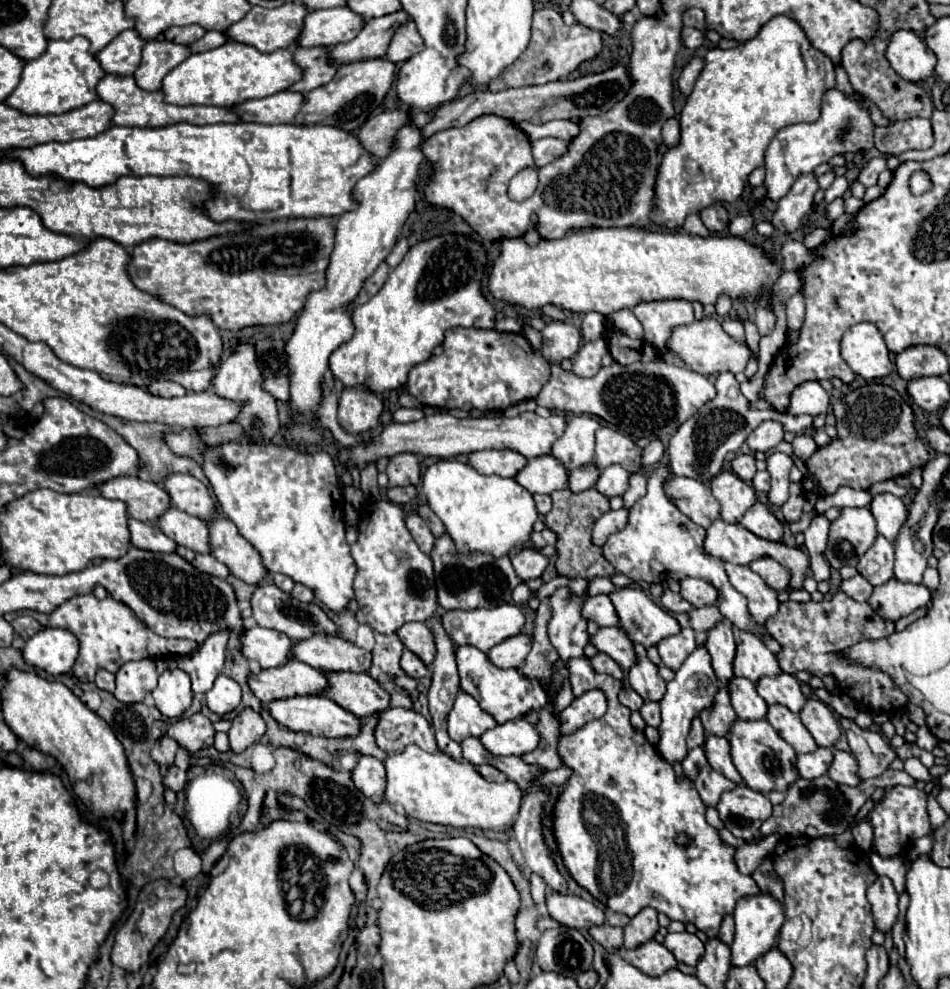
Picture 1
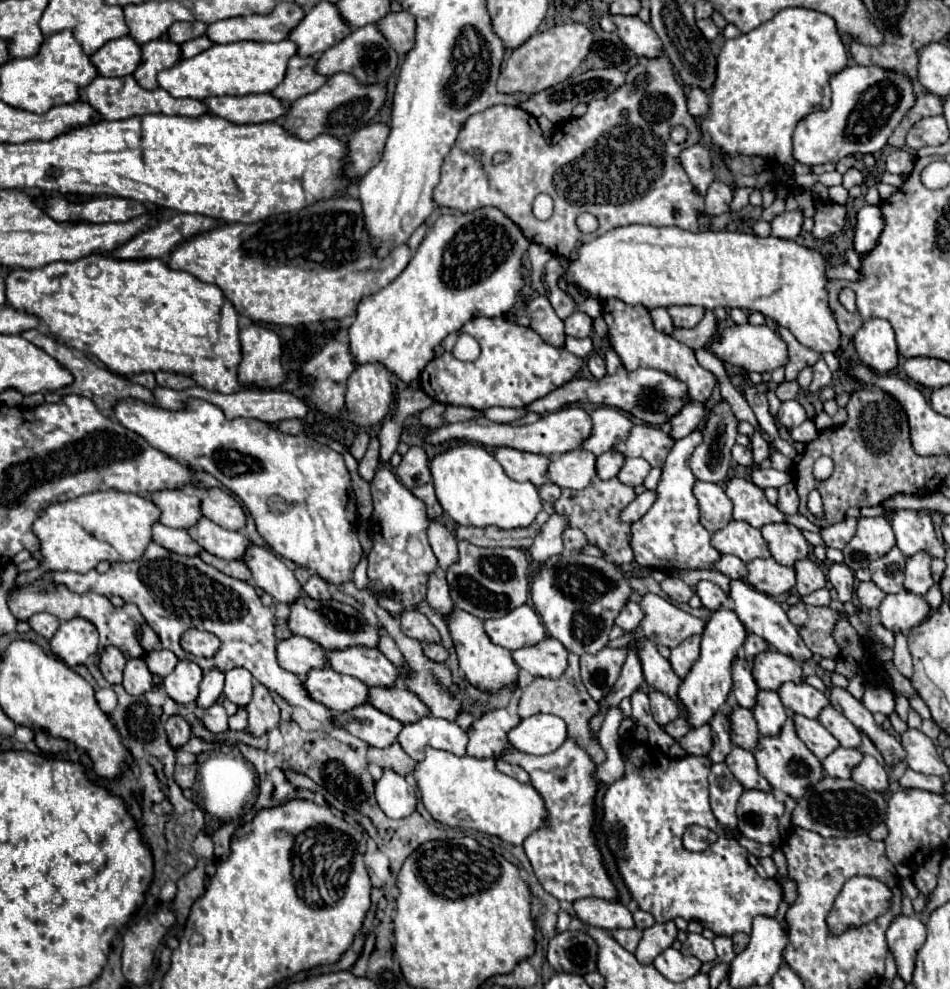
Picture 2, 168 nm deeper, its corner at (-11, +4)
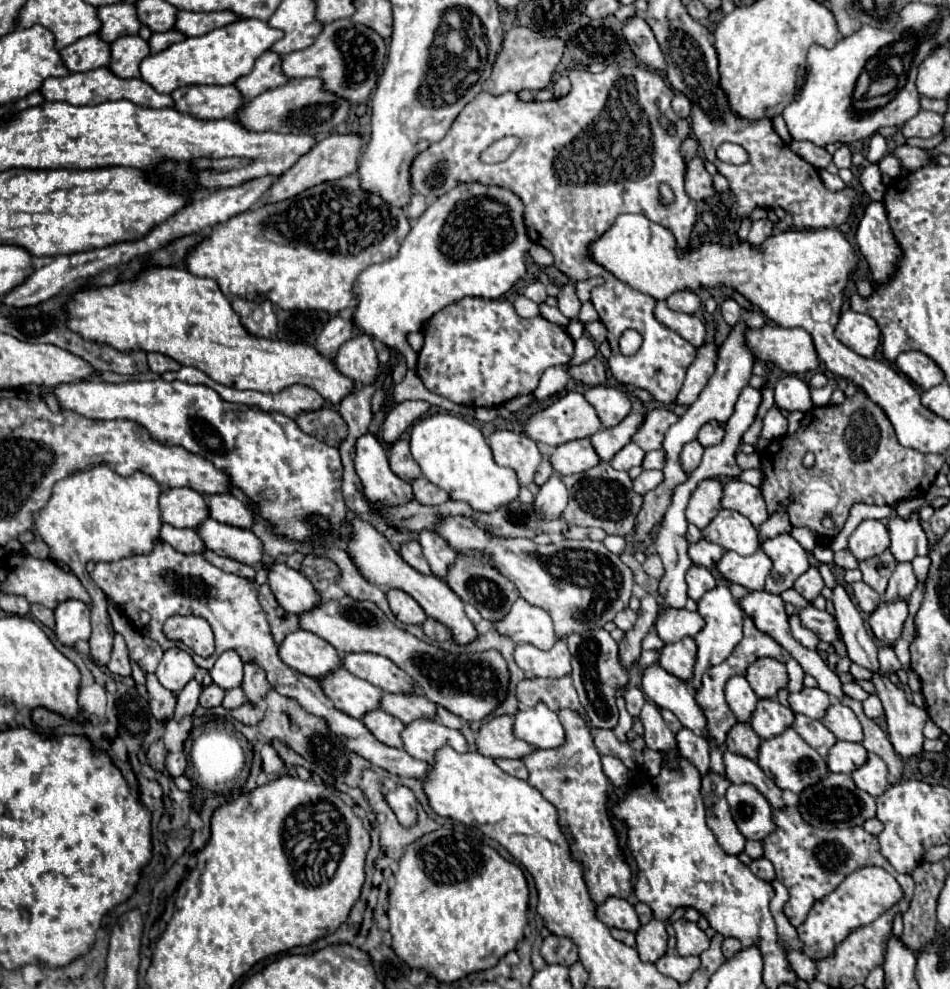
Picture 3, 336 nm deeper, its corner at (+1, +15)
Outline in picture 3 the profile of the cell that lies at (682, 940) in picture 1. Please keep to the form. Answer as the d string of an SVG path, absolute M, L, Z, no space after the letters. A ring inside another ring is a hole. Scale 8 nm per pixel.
M679 919L673 923L673 929L679 955L701 955L709 947L709 939L705 937L705 933L691 921Z

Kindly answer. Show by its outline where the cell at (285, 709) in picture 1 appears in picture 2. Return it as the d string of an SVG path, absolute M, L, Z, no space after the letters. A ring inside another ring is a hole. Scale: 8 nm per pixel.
M363 704L351 712L337 714L335 724L375 748L389 748L397 742L397 736L403 730L399 720L383 714L371 704Z

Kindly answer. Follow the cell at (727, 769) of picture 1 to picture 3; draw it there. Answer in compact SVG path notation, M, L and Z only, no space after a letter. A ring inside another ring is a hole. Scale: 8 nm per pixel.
M727 749L723 753L723 761L725 761L725 775L731 783L735 783L735 785L741 785L741 783L755 785L765 795L765 799L771 803L771 807L775 807L775 805L783 807L785 805L781 801L781 789L759 769L759 765L753 759L731 753Z

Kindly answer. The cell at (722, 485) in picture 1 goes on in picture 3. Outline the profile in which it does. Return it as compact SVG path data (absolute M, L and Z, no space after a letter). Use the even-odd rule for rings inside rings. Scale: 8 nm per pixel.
M729 479L723 485L723 497L721 497L721 505L725 509L733 509L739 511L741 515L745 515L755 527L759 527L767 517L767 507L761 495L759 487L753 487L749 483L737 481L737 479Z

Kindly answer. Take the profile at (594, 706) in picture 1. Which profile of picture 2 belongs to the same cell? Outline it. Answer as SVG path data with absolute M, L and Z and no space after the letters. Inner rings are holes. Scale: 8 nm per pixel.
M629 648L629 654L627 654L627 660L623 664L623 670L621 670L621 676L619 680L615 682L611 694L601 702L601 708L609 708L609 706L617 706L621 704L623 698L629 698L635 690L641 688L643 684L643 668L639 664L639 656L635 656L635 652L631 652Z

